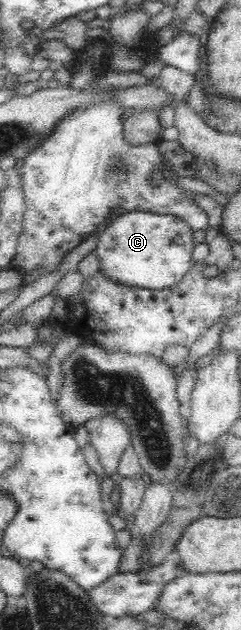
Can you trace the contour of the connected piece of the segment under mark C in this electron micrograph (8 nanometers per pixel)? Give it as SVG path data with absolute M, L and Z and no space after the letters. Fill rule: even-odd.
M122 211L99 235L100 269L114 282L132 288L165 289L179 283L193 264L193 229L180 217L153 211Z

